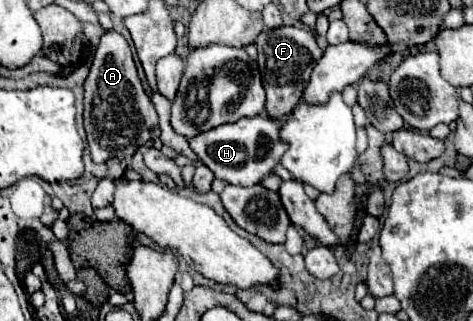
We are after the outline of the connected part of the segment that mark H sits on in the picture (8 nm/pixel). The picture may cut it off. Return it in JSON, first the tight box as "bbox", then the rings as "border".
{"bbox":[189,114,287,186],"border":[[[257,114],[253,118],[241,118],[239,122],[223,124],[209,132],[203,132],[191,138],[189,144],[195,150],[197,158],[215,172],[215,178],[235,186],[253,186],[273,174],[273,168],[279,164],[283,152],[287,150],[287,144],[279,138],[281,126],[283,120]]]}

